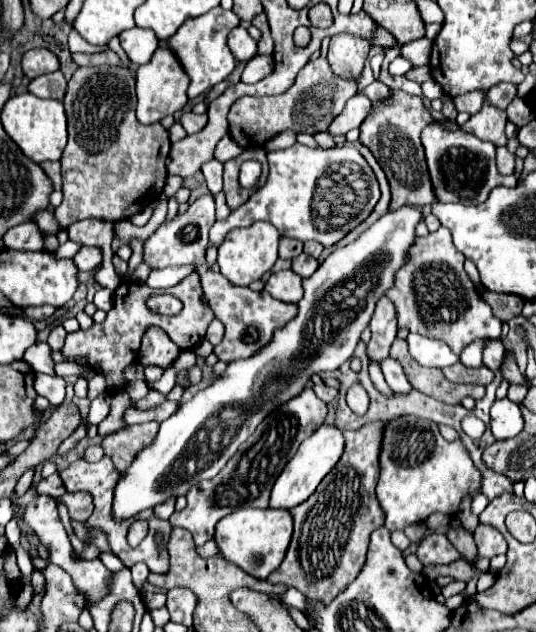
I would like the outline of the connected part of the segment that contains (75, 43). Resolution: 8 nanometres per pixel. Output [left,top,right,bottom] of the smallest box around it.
[68,30,108,54]

